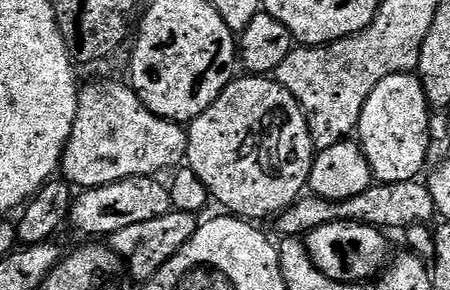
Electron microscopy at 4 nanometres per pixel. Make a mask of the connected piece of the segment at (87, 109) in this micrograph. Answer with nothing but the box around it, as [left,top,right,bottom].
[59,83,188,189]

